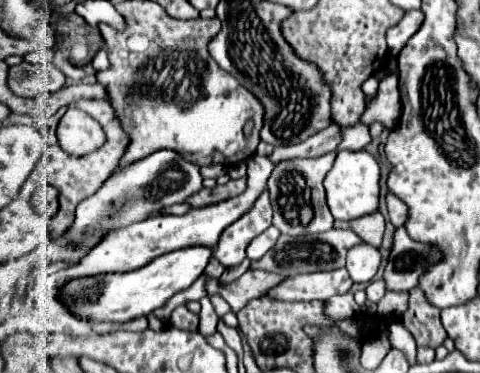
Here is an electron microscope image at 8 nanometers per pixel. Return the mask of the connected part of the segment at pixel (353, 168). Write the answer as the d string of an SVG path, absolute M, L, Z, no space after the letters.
M342 150L338 152L336 162L324 180L324 188L330 212L336 220L354 220L372 214L378 210L378 200L380 200L380 166L376 158L366 150L358 152Z

